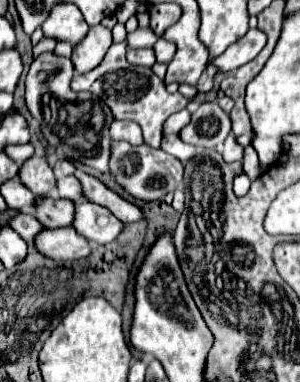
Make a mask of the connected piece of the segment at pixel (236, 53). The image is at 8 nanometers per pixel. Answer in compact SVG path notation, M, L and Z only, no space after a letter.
M247 30L247 34L241 36L235 44L231 44L223 54L211 58L209 64L213 64L221 74L229 74L253 60L261 52L265 42L267 40L261 30Z

